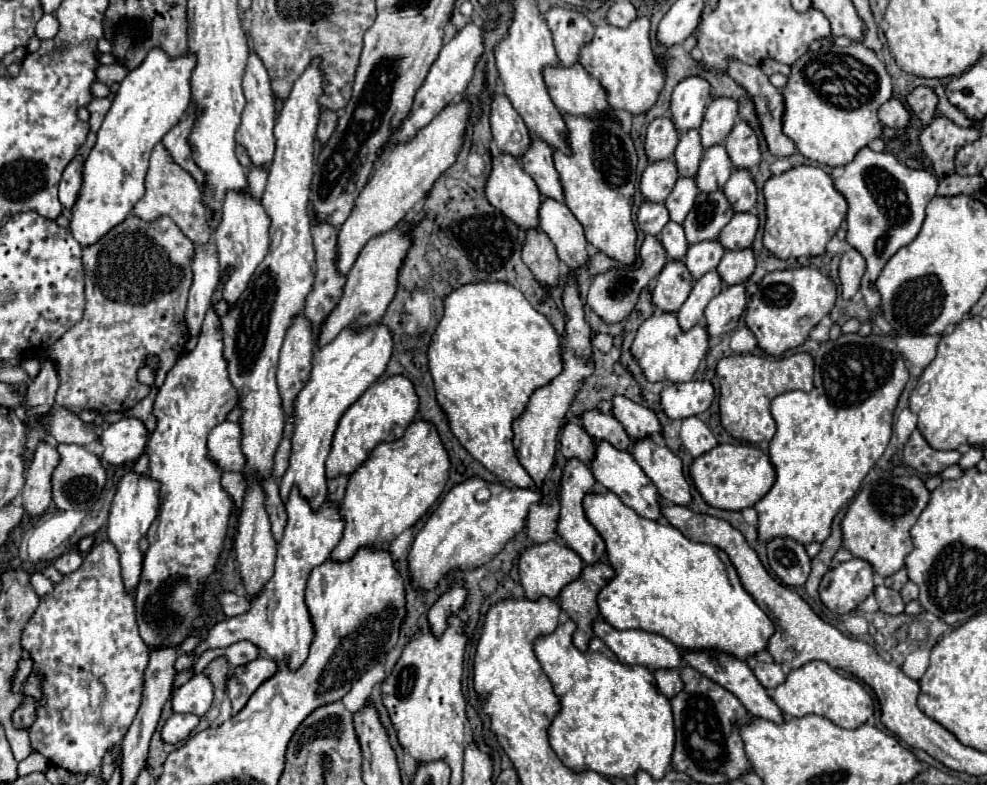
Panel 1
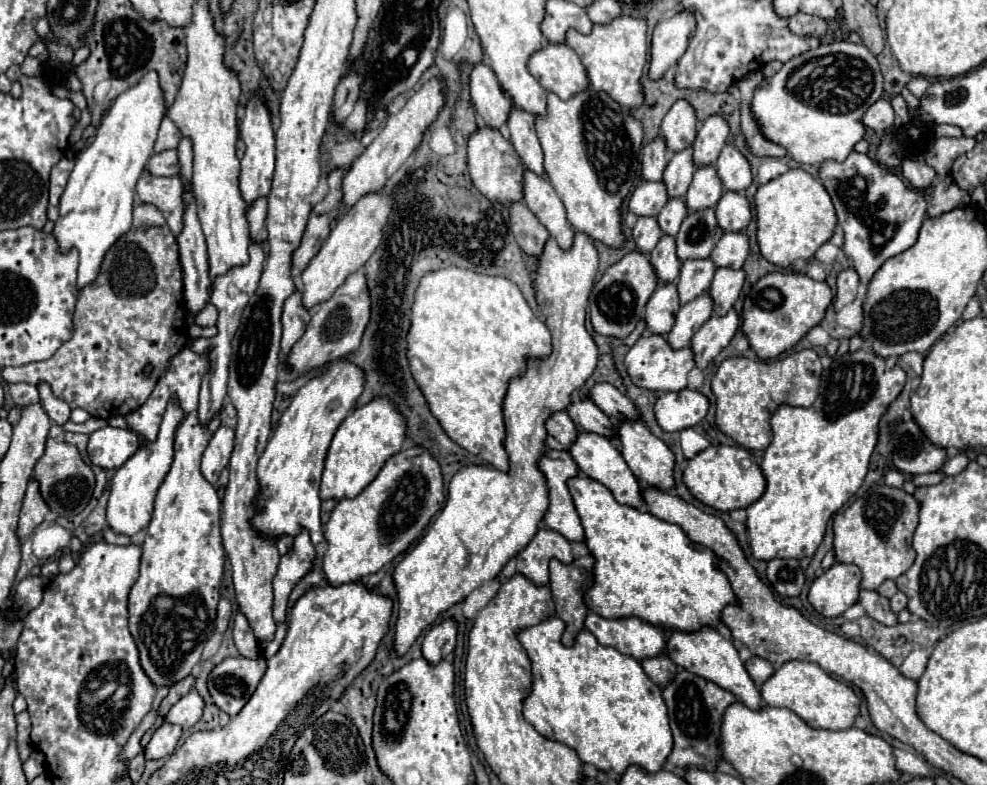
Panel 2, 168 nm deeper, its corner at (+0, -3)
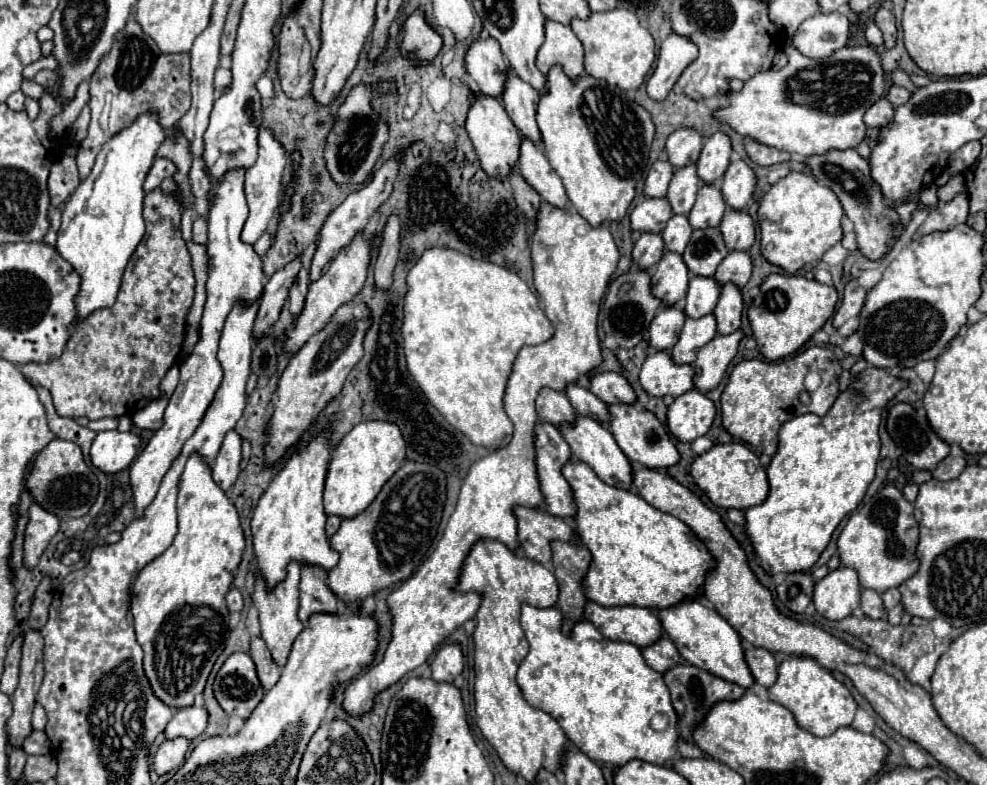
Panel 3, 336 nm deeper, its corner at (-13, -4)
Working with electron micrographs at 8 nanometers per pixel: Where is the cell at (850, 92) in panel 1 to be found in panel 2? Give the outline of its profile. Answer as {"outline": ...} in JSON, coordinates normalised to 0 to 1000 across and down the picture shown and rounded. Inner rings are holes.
{"outline":[[[851,51],[798,76],[784,99],[766,112],[762,143],[774,173],[794,186],[806,206],[855,206],[877,171],[873,145],[894,122],[896,97],[888,71],[875,56]]]}

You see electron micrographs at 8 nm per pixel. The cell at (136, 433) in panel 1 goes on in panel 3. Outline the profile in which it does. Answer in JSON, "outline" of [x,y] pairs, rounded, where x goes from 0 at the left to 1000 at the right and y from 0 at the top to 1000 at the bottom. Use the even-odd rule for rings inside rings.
{"outline":[[[102,549],[94,559],[90,582],[94,595],[104,603],[121,603],[133,592],[139,582],[143,562],[137,552],[123,549]]]}

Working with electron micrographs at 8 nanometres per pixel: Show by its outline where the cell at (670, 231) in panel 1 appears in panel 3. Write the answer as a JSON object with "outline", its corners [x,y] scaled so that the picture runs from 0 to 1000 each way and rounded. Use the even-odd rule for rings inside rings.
{"outline":[[[676,320],[672,330],[666,335],[664,350],[660,350],[660,373],[672,389],[686,389],[694,373],[698,361],[698,345],[688,322]]]}

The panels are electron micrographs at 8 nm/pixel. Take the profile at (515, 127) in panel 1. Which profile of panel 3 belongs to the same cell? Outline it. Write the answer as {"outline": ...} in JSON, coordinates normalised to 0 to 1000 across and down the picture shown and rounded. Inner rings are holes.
{"outline":[[[499,47],[481,50],[471,68],[471,88],[483,103],[487,118],[506,124],[510,118],[514,78]]]}

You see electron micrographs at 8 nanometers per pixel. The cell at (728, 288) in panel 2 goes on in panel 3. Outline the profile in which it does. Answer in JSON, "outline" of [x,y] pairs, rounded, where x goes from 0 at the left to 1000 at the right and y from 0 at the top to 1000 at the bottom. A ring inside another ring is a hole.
{"outline":[[[743,361],[733,363],[728,386],[722,396],[722,401],[726,406],[726,427],[739,427],[739,424],[747,422],[751,414],[751,396],[753,396],[751,371]]]}

